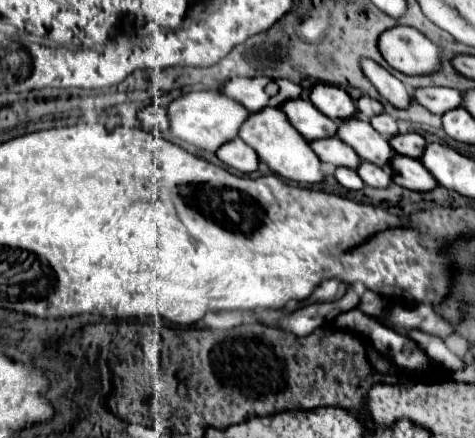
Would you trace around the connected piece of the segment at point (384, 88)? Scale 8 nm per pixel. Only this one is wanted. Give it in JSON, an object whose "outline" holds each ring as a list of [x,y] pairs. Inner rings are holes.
{"outline":[[[363,59],[361,61],[361,69],[365,73],[365,77],[377,87],[377,91],[381,93],[381,97],[385,97],[391,105],[395,105],[397,109],[405,109],[411,103],[411,95],[405,89],[405,85],[393,77],[387,69],[383,69],[381,65],[377,65],[371,59]]]}

